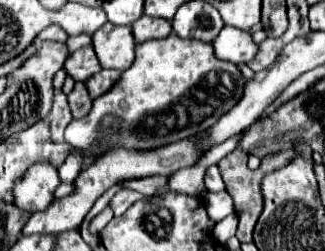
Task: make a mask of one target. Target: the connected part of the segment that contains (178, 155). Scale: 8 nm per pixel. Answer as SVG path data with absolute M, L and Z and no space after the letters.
M187 137L183 141L171 143L171 145L163 145L157 149L149 149L149 151L127 151L127 149L115 149L109 151L107 155L99 157L97 161L93 161L89 167L85 167L79 177L75 179L75 191L67 197L55 199L47 209L43 211L35 211L31 215L31 219L27 221L27 225L23 227L23 235L35 235L35 233L43 233L43 235L59 235L71 229L79 229L79 225L83 223L85 215L89 213L89 209L93 207L93 203L115 183L121 181L129 181L129 179L139 179L139 177L149 177L149 175L163 175L163 177L171 177L175 171L183 169L183 167L193 167L203 151L197 145L199 137Z

